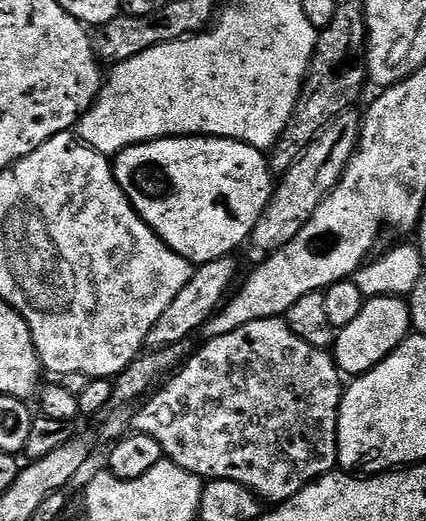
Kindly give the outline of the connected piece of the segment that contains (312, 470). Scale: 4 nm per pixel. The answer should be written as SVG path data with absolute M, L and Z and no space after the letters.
M283 317L254 320L250 324L242 324L242 328L238 328L234 332L226 332L226 336L208 338L205 343L205 346L188 363L185 361L179 367L179 370L172 376L174 378L154 398L147 399L148 404L133 420L131 418L130 426L135 433L145 434L158 440L158 444L164 449L164 458L179 466L184 465L186 472L197 474L201 480L214 478L234 480L253 490L256 497L265 503L272 502L268 504L279 504L290 500L308 483L323 478L324 475L333 473L337 469L336 429L340 415L342 375L335 357L329 351L314 348L310 344L306 344L306 340L294 336L294 332L288 327L287 321Z

